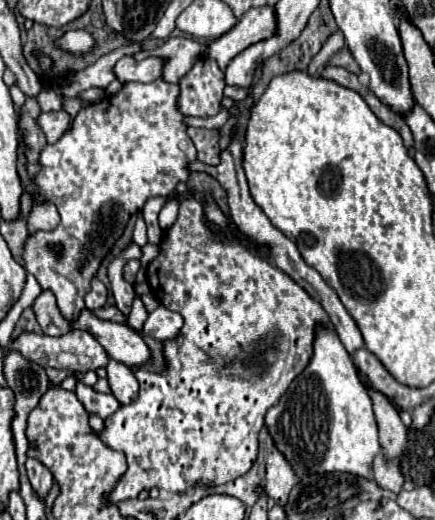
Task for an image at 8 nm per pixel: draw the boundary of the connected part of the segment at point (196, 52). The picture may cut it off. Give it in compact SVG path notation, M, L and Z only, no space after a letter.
M169 38L163 46L155 48L155 50L141 50L134 54L137 61L141 61L147 56L163 56L167 58L165 68L163 68L163 80L177 84L179 78L183 74L187 74L187 70L191 70L191 66L207 52L207 42L201 44L193 38Z

